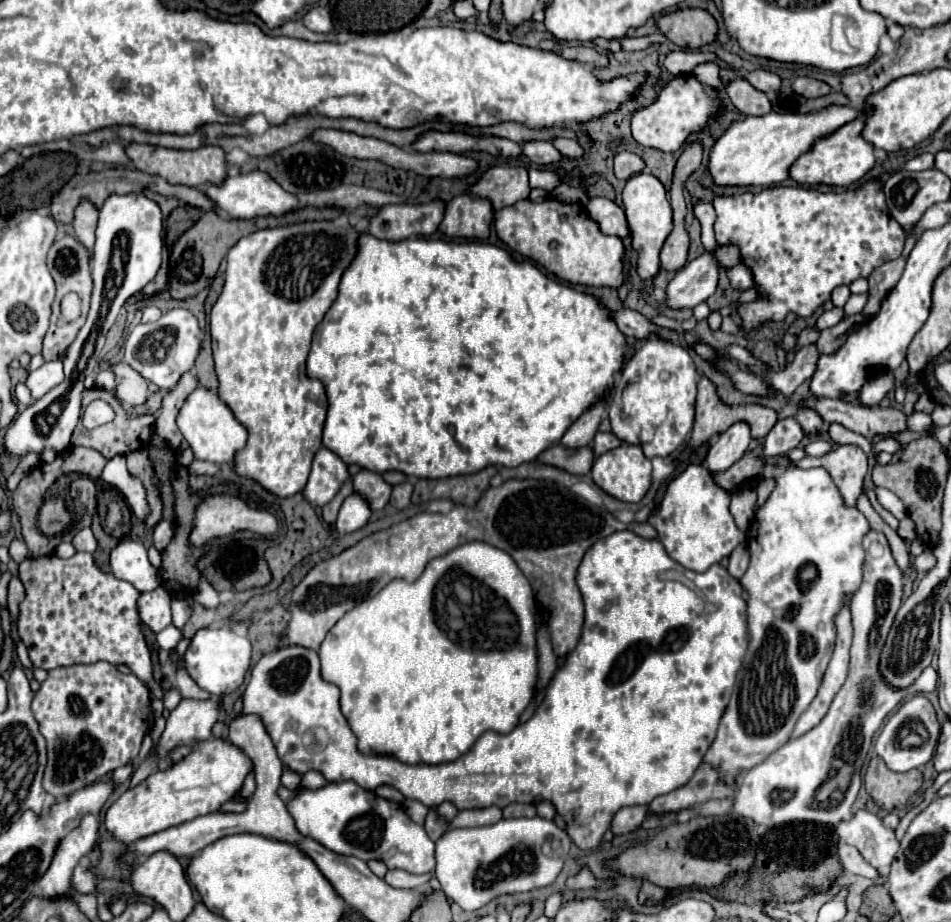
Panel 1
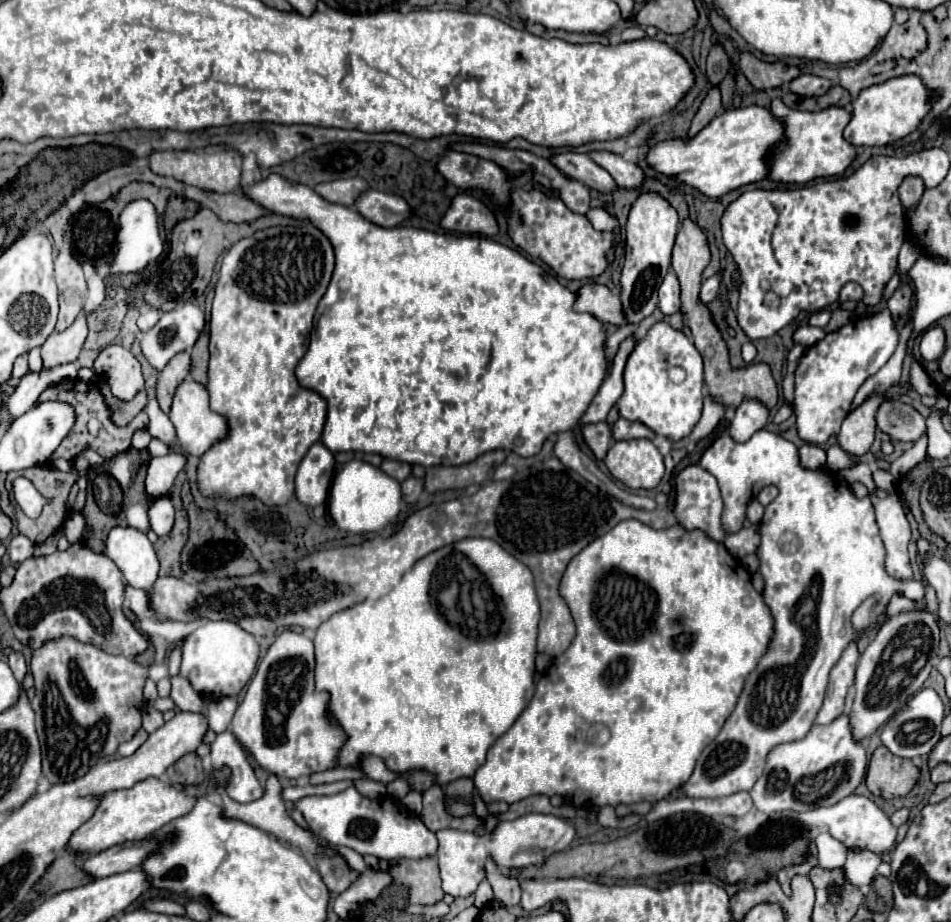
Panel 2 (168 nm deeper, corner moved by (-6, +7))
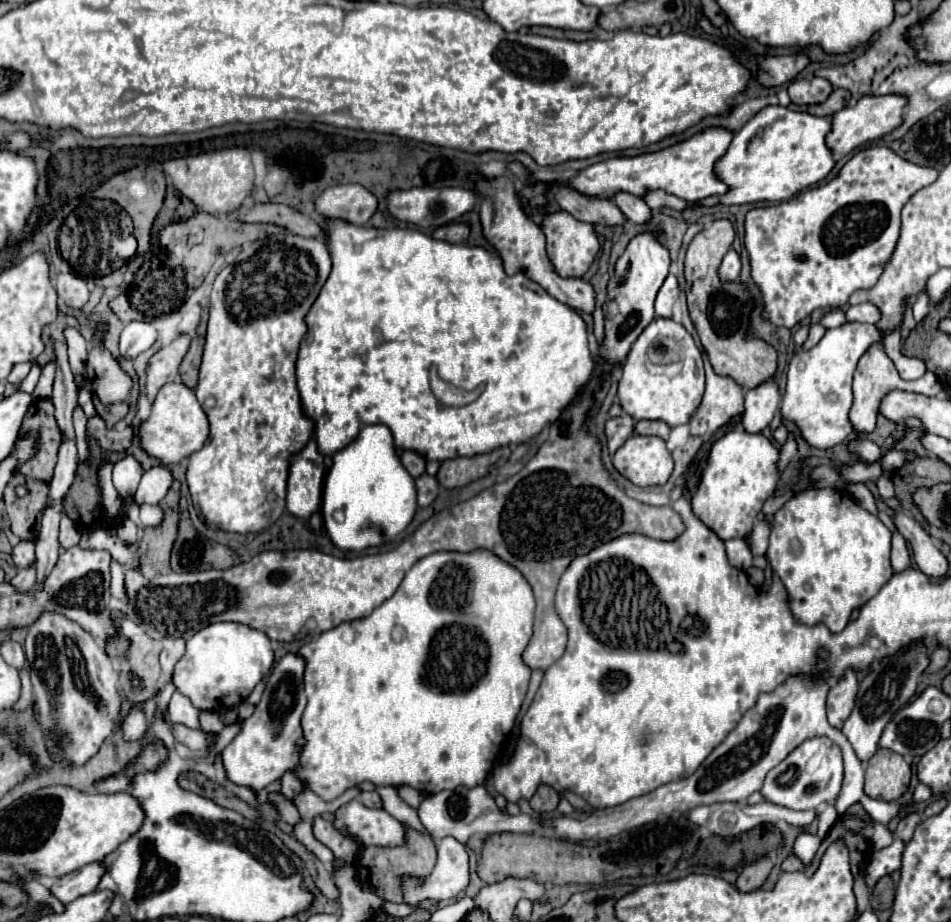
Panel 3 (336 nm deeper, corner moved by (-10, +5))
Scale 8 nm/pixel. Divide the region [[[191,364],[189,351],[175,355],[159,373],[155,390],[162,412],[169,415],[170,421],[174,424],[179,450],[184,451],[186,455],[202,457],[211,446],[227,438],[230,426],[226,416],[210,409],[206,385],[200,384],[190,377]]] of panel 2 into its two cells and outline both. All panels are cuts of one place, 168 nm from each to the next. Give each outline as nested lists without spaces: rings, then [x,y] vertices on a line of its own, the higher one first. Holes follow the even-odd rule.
[[[183,351],[170,359],[170,363],[167,363],[159,373],[155,385],[156,397],[162,412],[167,415],[170,414],[175,390],[186,380],[186,377],[190,376],[191,364],[191,353]]]
[[[190,376],[175,390],[169,417],[176,430],[179,450],[195,457],[202,457],[211,446],[222,442],[230,430],[226,416],[210,409],[206,385],[196,382]]]

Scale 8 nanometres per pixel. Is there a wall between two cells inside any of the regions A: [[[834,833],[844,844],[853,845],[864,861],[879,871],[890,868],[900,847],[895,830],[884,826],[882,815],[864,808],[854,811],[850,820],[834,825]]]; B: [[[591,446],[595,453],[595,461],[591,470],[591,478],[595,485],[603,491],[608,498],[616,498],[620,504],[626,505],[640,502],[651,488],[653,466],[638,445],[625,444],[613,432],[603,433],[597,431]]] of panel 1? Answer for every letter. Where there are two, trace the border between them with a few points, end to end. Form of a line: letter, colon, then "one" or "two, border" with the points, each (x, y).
A: one
B: two, border (624, 444), (622, 443), (619, 446), (606, 450), (595, 458)

